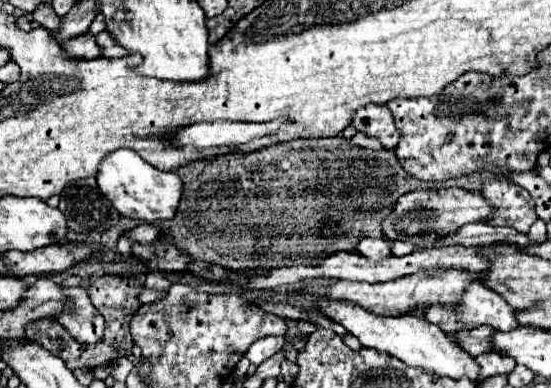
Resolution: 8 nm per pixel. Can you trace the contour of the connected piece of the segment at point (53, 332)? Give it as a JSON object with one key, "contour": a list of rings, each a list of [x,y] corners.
{"contour":[[[52,319],[36,321],[28,327],[28,339],[40,343],[48,353],[60,357],[70,371],[74,369],[94,369],[98,365],[118,359],[114,351],[114,339],[106,339],[96,345],[78,345],[68,331]]]}

